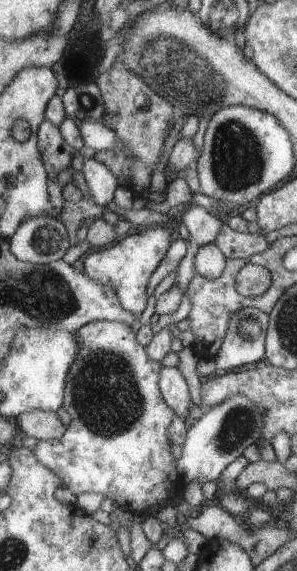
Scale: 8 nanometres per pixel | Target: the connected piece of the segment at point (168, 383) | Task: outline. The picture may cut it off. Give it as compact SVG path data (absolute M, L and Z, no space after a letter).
M165 367L159 378L160 389L162 389L162 396L165 401L175 410L176 416L185 420L188 417L188 413L190 413L190 407L192 407L193 403L190 398L188 383L182 371L178 367Z

